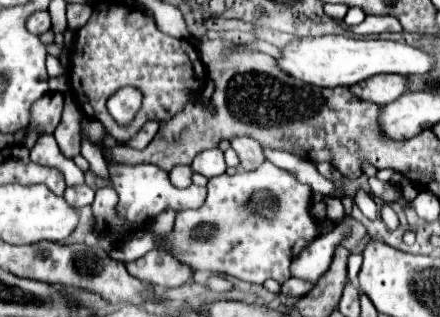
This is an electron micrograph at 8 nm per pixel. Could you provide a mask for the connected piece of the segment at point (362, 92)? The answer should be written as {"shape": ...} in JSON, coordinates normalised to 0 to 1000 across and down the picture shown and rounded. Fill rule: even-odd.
{"shape":[[[855,233],[850,246],[832,246],[832,259],[814,259],[814,271],[791,271],[791,284],[800,284],[800,297],[823,309],[823,315],[836,315],[836,322],[868,334],[877,322],[900,315],[909,297],[923,290],[923,246],[909,233]]]}

